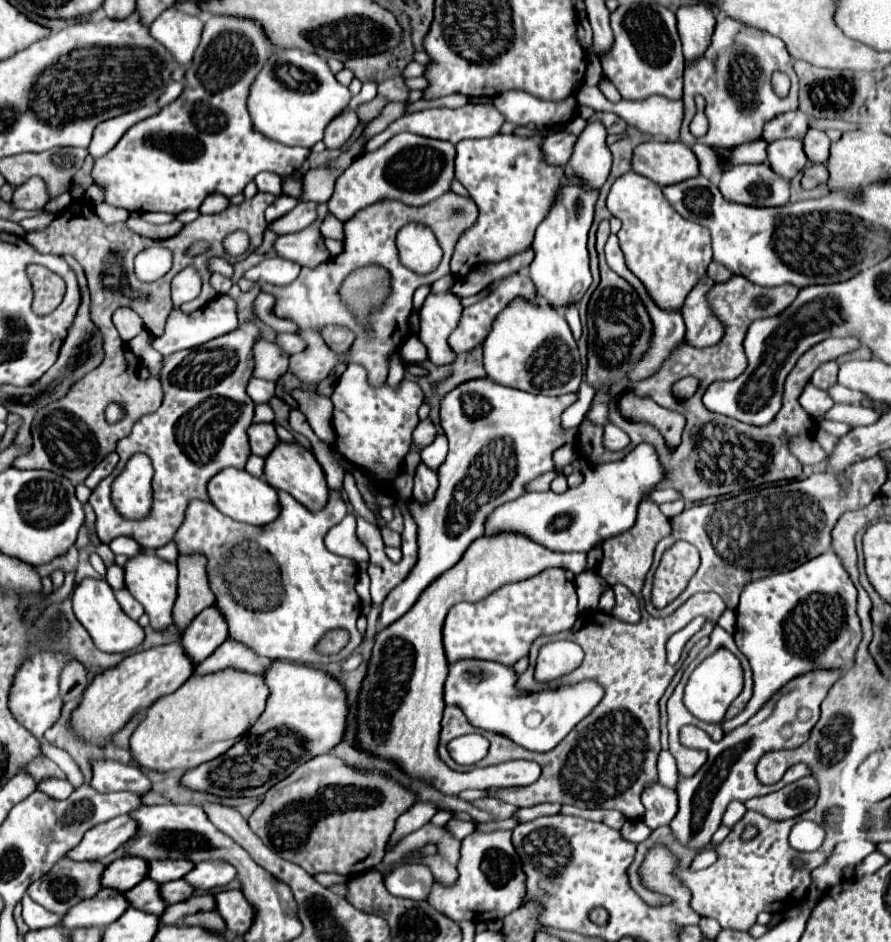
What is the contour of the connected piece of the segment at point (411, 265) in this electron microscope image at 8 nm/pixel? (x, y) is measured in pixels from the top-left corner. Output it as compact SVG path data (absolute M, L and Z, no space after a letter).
M409 223L397 233L401 263L415 273L429 273L441 261L441 247L427 225Z

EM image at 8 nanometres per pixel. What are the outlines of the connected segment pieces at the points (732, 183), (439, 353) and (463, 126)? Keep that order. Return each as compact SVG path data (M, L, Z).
M767 163L739 165L725 171L719 191L727 201L753 207L781 207L789 201L789 181L773 173Z
M451 293L429 295L419 311L421 327L417 337L427 347L427 355L435 365L451 365L455 353L451 351L447 337L459 325L461 301Z
M467 103L465 107L459 107L459 109L427 109L427 111L417 111L417 113L409 113L405 117L393 121L385 131L373 135L367 141L367 151L377 151L391 137L395 137L397 133L403 133L403 131L409 131L409 133L415 133L415 135L421 135L421 137L451 141L453 145L457 145L463 139L493 137L493 135L499 133L503 123L505 123L505 117L491 103Z

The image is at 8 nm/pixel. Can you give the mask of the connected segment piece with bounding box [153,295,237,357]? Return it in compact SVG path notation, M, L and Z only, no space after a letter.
M219 295L217 299L209 301L207 305L203 305L201 309L195 309L195 313L183 313L181 309L173 309L173 313L169 313L167 325L165 325L165 333L161 337L157 337L153 341L153 347L163 355L171 355L175 351L183 351L183 349L191 349L191 347L199 347L223 333L229 333L237 327L237 303L231 295Z

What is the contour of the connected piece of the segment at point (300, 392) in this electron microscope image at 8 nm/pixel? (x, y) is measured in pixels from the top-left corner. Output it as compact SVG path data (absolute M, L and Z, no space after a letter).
M293 389L291 395L297 401L299 411L307 417L307 423L311 425L315 435L321 441L331 445L335 441L335 431L331 427L331 419L333 419L331 399L315 393L315 389L311 389L311 391L309 389Z

